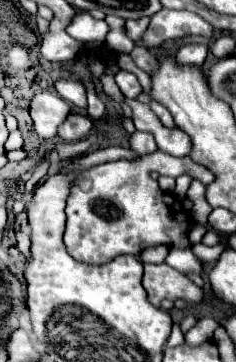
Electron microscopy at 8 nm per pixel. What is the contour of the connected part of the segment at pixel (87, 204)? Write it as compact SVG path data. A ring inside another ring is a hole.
M161 150L137 156L135 160L113 160L83 170L69 188L65 208L67 254L85 264L107 264L115 256L135 256L145 248L159 244L189 248L189 238L185 236L187 212L181 204L179 210L175 210L175 198L159 188L151 178L151 172L159 172L161 176L189 174L203 184L213 180L213 174L205 172L199 164L193 164L189 156L173 158Z

